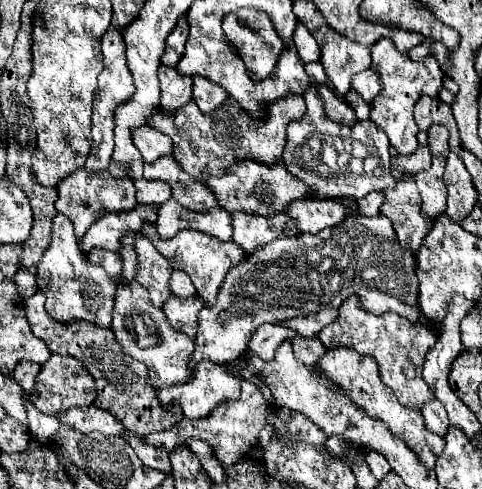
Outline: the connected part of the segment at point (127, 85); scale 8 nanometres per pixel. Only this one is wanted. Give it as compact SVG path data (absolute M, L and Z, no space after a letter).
M110 27L106 31L106 35L102 37L102 53L104 53L104 71L98 75L98 89L96 89L96 95L94 95L94 111L92 111L92 137L94 137L94 143L92 143L90 155L86 159L86 167L90 171L108 169L110 155L114 151L114 111L122 103L130 101L130 97L136 91L130 69L126 67L124 37L118 35L118 31L114 31L114 27Z

